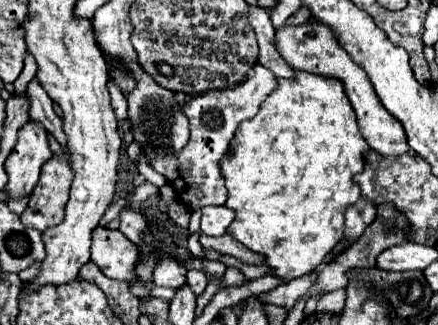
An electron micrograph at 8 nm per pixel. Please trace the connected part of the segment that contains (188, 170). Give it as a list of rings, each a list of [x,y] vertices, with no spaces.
[[[258,63],[254,75],[250,75],[240,85],[224,91],[216,89],[196,95],[182,107],[182,113],[186,113],[190,121],[190,141],[182,151],[170,153],[170,149],[166,149],[166,153],[156,153],[156,159],[150,161],[150,167],[168,179],[168,183],[176,191],[176,199],[182,205],[196,209],[226,203],[226,187],[224,179],[220,177],[220,159],[226,155],[230,139],[234,137],[238,125],[258,113],[262,101],[274,91],[276,85],[278,79],[272,75],[272,71]]]

